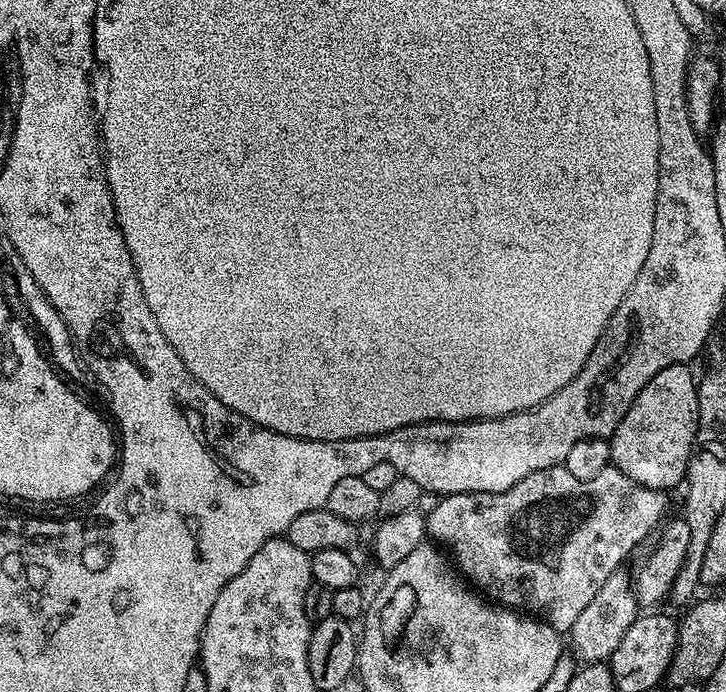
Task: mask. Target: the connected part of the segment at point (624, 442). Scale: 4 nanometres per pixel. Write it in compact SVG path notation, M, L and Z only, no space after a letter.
M675 364L654 374L612 431L612 464L642 486L669 490L685 479L688 459L696 447L696 423L700 420L698 376L692 370L689 365Z

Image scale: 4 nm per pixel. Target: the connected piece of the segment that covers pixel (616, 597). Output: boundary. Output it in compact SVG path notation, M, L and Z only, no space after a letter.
M617 570L602 582L598 594L582 610L578 622L570 630L572 636L571 655L584 664L599 664L611 660L614 650L618 650L618 642L626 635L626 630L635 622L638 615L636 594L632 591L632 581L629 573Z

